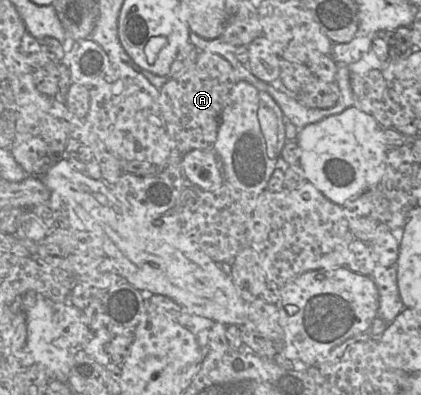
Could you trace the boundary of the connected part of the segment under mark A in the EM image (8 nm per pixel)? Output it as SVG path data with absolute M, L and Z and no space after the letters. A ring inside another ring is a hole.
M199 52L196 62L186 73L173 75L160 90L131 65L111 62L105 75L89 88L90 108L84 120L71 113L66 104L53 98L49 99L49 113L62 123L68 137L92 149L101 169L101 177L114 185L124 173L122 161L148 162L164 167L169 157L170 160L182 160L183 156L192 150L214 151L221 113L226 105L226 98L237 82L238 76L231 64L223 57L208 52Z

